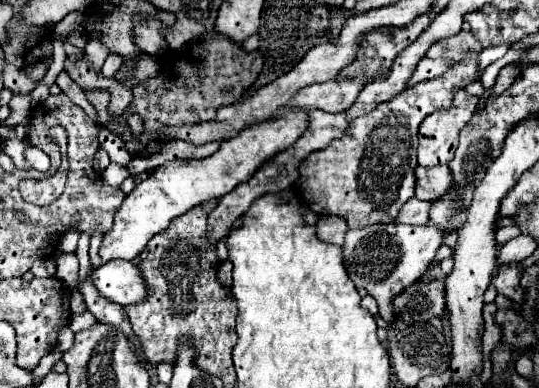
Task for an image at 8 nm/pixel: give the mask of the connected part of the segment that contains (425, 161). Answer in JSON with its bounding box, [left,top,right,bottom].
[419,89,479,167]

